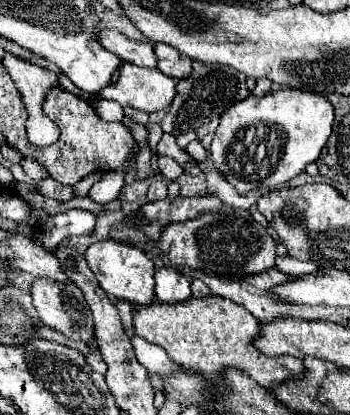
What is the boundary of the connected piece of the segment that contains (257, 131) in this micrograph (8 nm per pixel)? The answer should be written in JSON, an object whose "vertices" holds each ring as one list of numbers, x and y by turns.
{"vertices":[[278,89,264,97,250,95,222,115,210,145,214,167,240,195,278,189,318,159,330,137,332,121,334,107,324,95,294,89]]}

